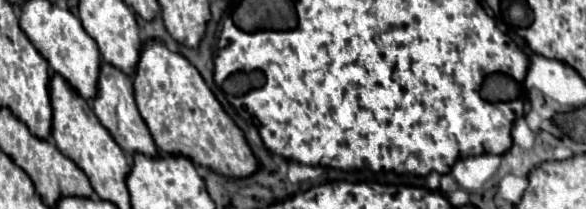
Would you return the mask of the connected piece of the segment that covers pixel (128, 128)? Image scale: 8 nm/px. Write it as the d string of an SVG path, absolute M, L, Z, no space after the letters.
M107 62L101 64L101 72L99 72L99 80L97 80L97 94L93 98L93 112L127 156L133 156L135 152L143 152L145 156L157 156L157 146L149 134L147 124L143 122L143 118L137 110L131 78Z

